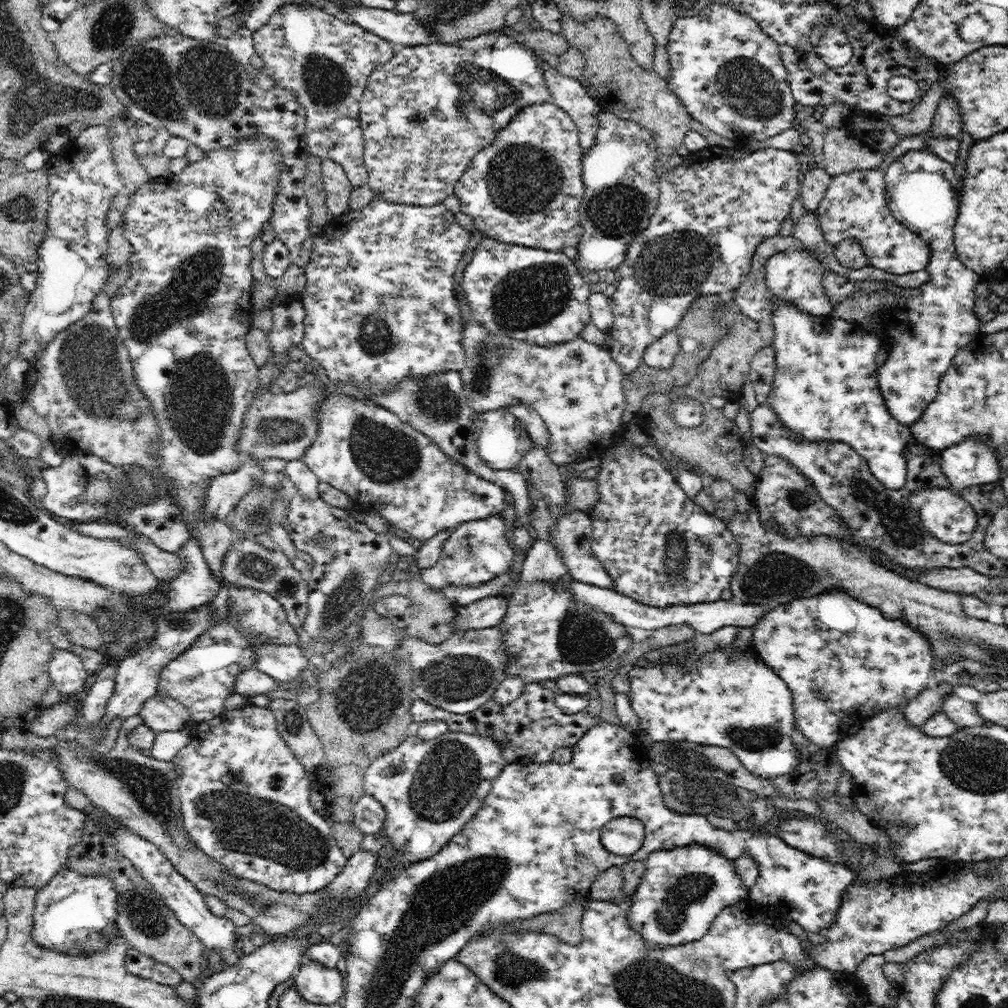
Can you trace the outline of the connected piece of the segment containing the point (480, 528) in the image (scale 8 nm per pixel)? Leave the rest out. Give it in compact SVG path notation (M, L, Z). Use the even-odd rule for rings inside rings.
M502 515L463 522L451 532L450 538L444 542L442 548L438 562L426 570L419 571L418 574L424 583L436 591L450 585L480 586L496 576L510 572L517 550L511 535L507 533Z

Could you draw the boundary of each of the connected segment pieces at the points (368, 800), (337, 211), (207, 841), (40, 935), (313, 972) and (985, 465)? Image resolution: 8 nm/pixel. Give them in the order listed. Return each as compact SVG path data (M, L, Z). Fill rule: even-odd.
M365 793L354 808L354 822L360 833L377 836L383 831L386 812L372 794Z
M329 158L323 159L321 179L327 194L328 210L336 217L348 212L350 195L354 187L342 166Z
M246 704L231 710L224 709L218 716L195 724L196 734L191 737L190 742L178 751L174 757L173 766L178 776L179 800L185 829L207 856L221 862L232 876L246 878L269 886L270 888L284 892L295 892L304 894L323 890L343 871L347 861L342 850L338 847L334 836L332 836L330 821L324 820L323 816L312 809L309 802L311 781L305 772L304 765L298 762L286 741L278 734L277 722L272 710L268 707L259 707L254 704Z
M63 866L35 898L32 938L44 948L70 955L88 955L102 950L117 927L118 892L106 875L83 875Z
M305 961L298 975L293 978L295 988L308 1001L319 1005L336 1005L342 1003L345 995L345 978L340 975L339 969L327 969L316 961Z
M964 438L960 444L954 444L941 451L941 469L944 471L949 484L956 488L966 488L974 484L996 482L1003 476L997 452L985 438Z

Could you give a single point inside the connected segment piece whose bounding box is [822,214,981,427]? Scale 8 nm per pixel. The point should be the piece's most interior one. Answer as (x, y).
(931, 324)

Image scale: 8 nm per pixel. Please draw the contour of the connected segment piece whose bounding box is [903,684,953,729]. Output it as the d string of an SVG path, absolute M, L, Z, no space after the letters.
M948 684L940 685L940 688L924 688L918 696L912 698L903 706L903 717L914 728L922 728L928 718L941 712L942 701L952 694L952 687Z

